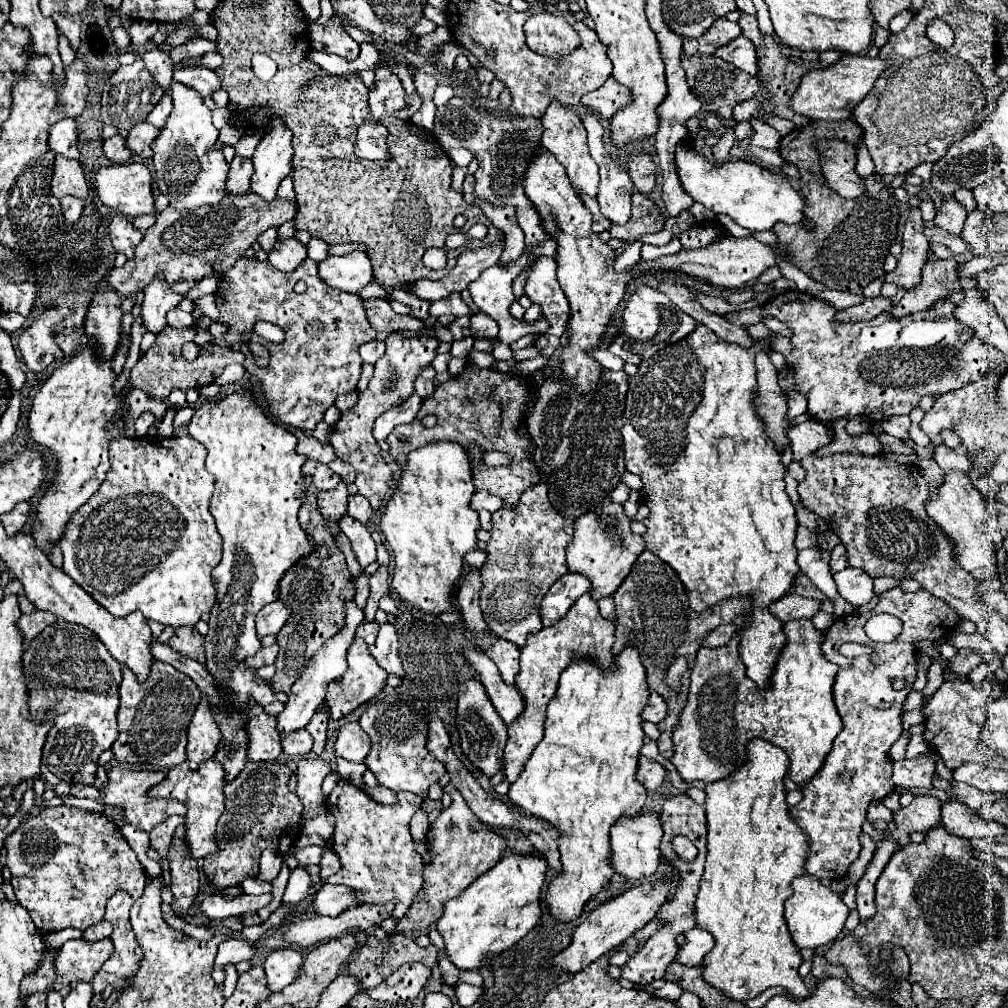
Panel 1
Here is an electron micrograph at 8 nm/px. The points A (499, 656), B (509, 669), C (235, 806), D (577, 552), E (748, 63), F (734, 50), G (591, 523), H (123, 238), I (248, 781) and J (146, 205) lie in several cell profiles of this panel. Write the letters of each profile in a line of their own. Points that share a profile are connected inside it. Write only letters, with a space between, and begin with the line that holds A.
A B
C I
D G
E F
H
J

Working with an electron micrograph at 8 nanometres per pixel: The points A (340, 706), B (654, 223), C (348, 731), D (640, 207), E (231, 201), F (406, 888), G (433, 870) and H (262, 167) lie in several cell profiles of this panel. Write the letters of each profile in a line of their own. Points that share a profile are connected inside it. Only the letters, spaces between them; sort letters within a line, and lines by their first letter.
A
B D
C
E
F
G
H

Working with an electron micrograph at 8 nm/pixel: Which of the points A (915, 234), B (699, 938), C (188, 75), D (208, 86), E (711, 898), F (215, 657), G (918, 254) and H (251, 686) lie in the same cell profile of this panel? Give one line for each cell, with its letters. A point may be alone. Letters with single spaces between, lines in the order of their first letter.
A G
B
C D
E
F H

